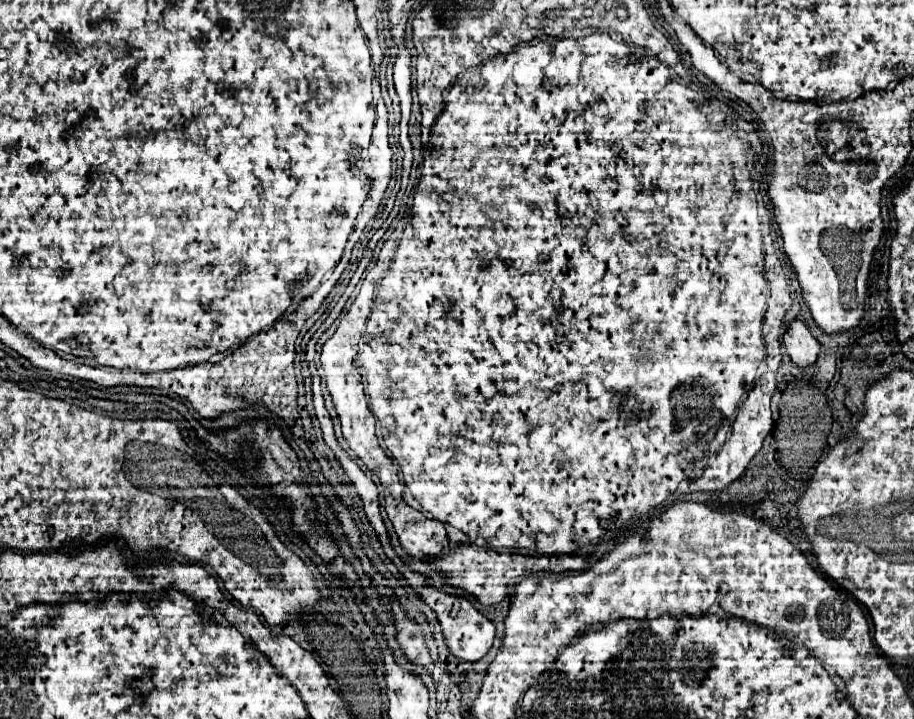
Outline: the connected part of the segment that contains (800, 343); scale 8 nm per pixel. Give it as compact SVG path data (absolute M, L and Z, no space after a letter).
M795 318L793 322L787 324L783 342L787 346L787 354L799 368L813 364L819 354L819 342L817 342L817 338L813 338L811 330L807 328L807 324L801 318Z

